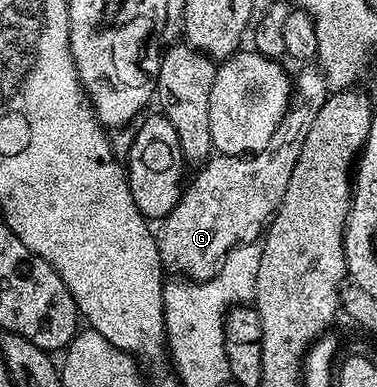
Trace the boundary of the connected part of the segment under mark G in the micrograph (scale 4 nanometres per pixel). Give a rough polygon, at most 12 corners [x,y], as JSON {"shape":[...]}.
{"shape":[[294,79],[274,137],[211,156],[156,233],[162,266],[212,279],[259,240],[328,100]]}

